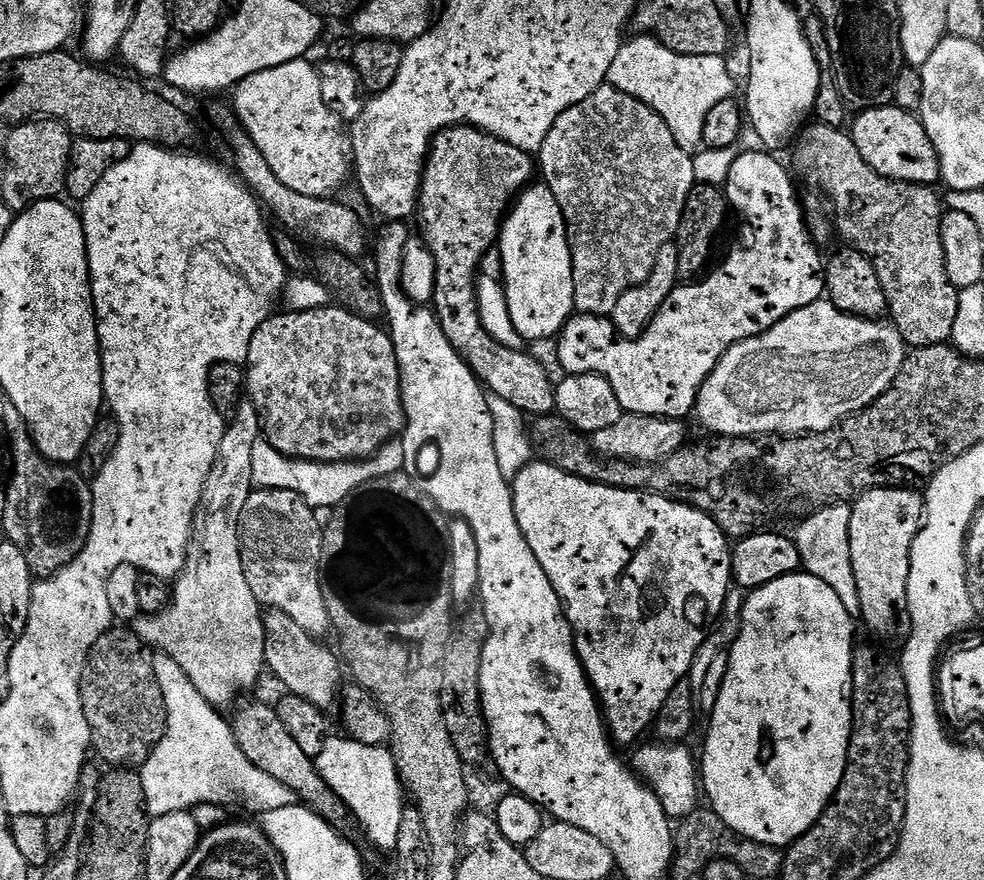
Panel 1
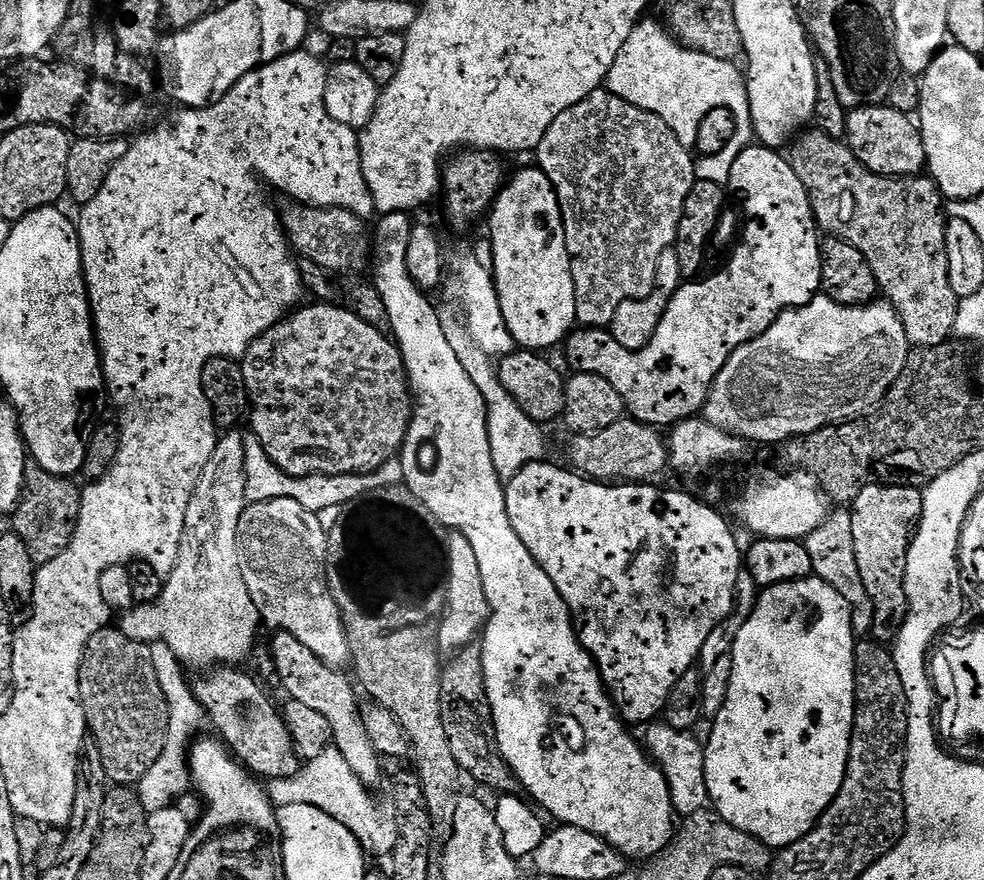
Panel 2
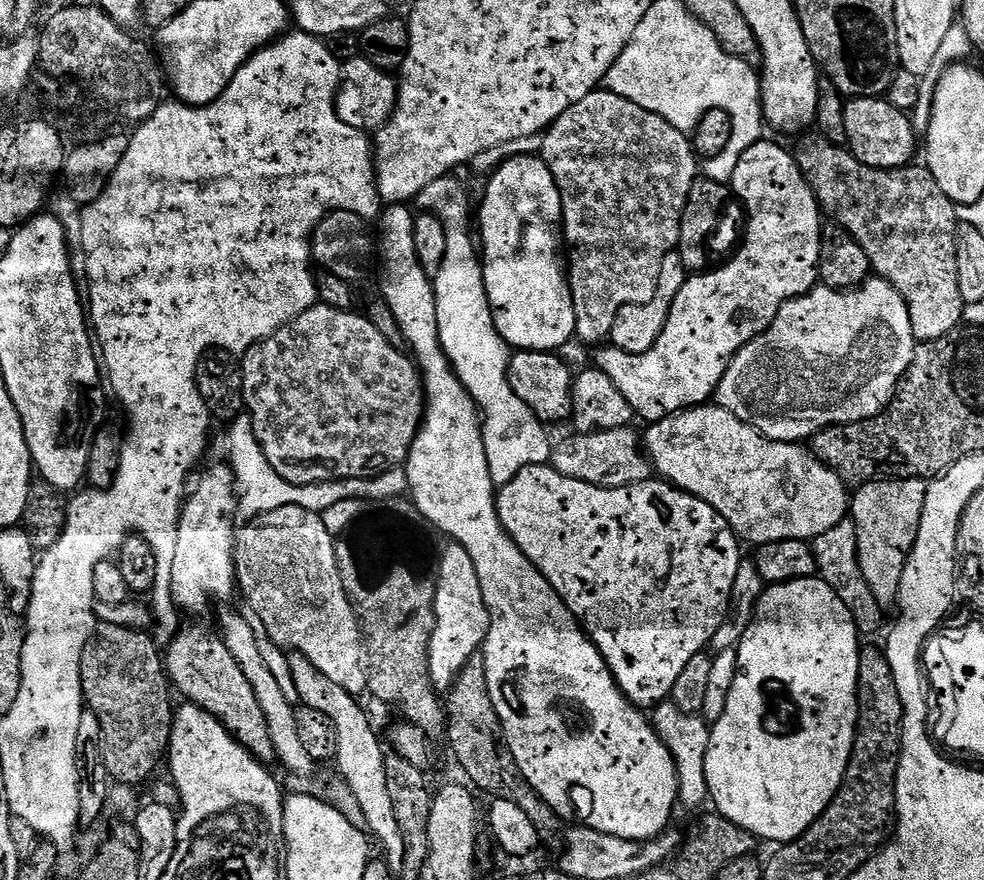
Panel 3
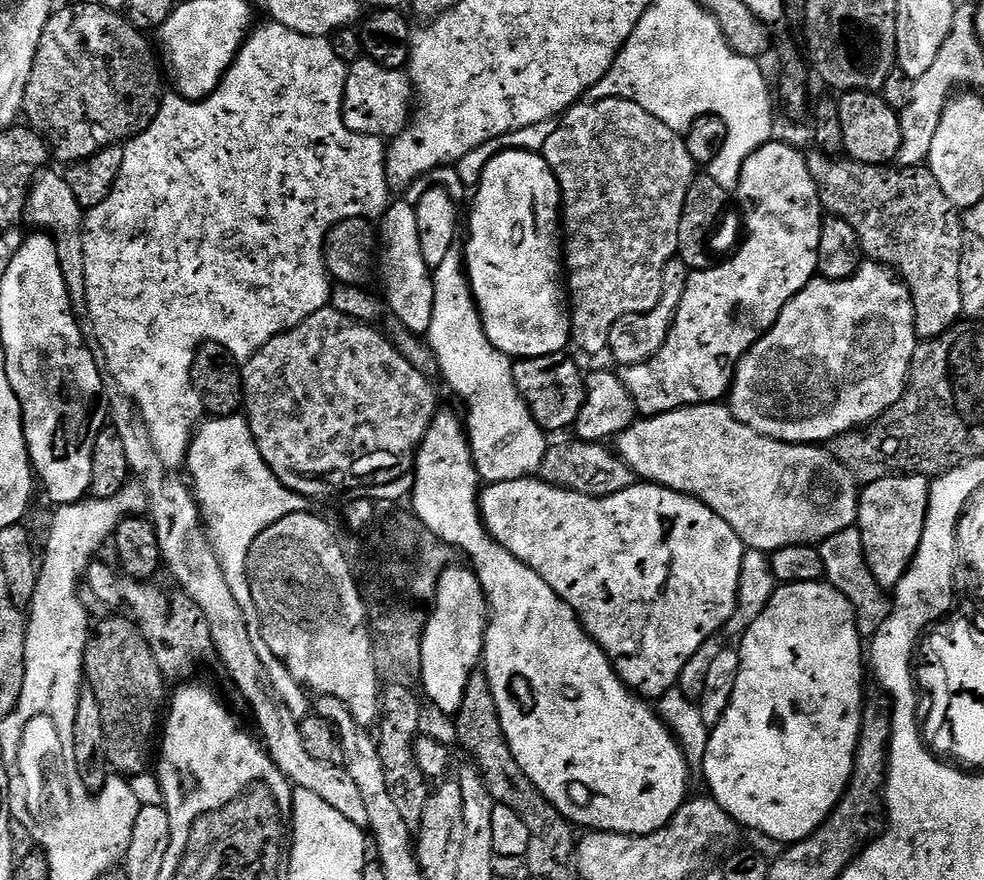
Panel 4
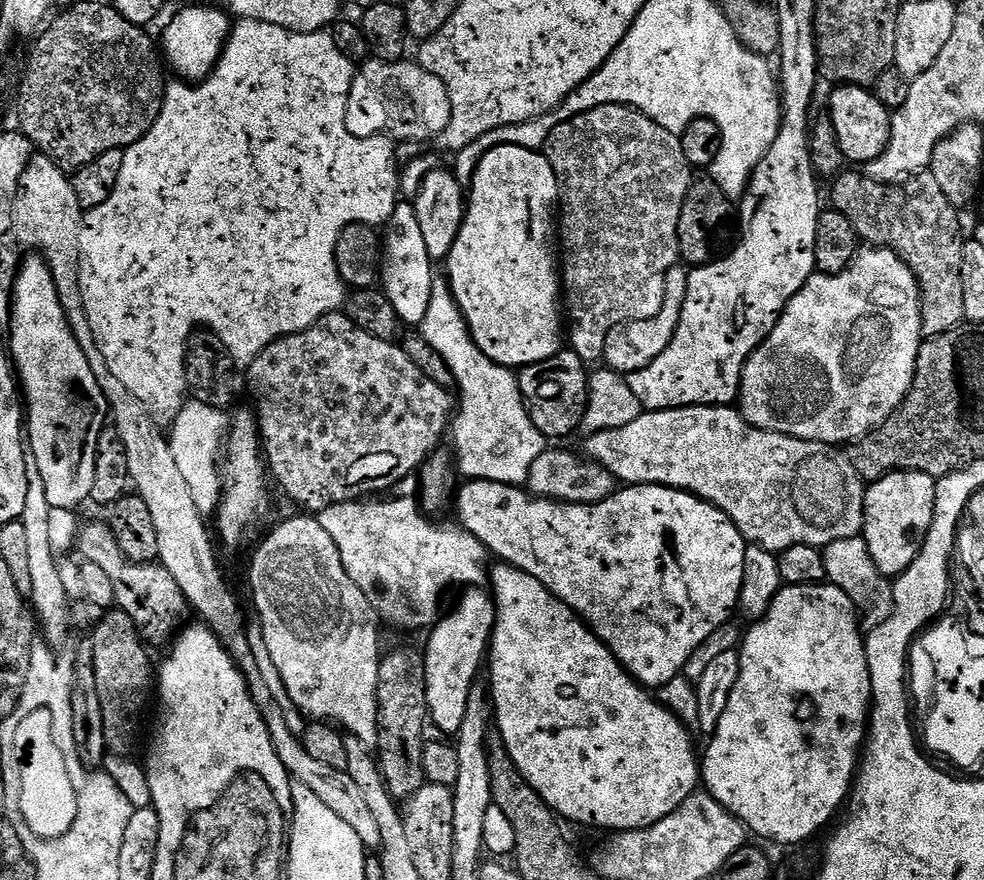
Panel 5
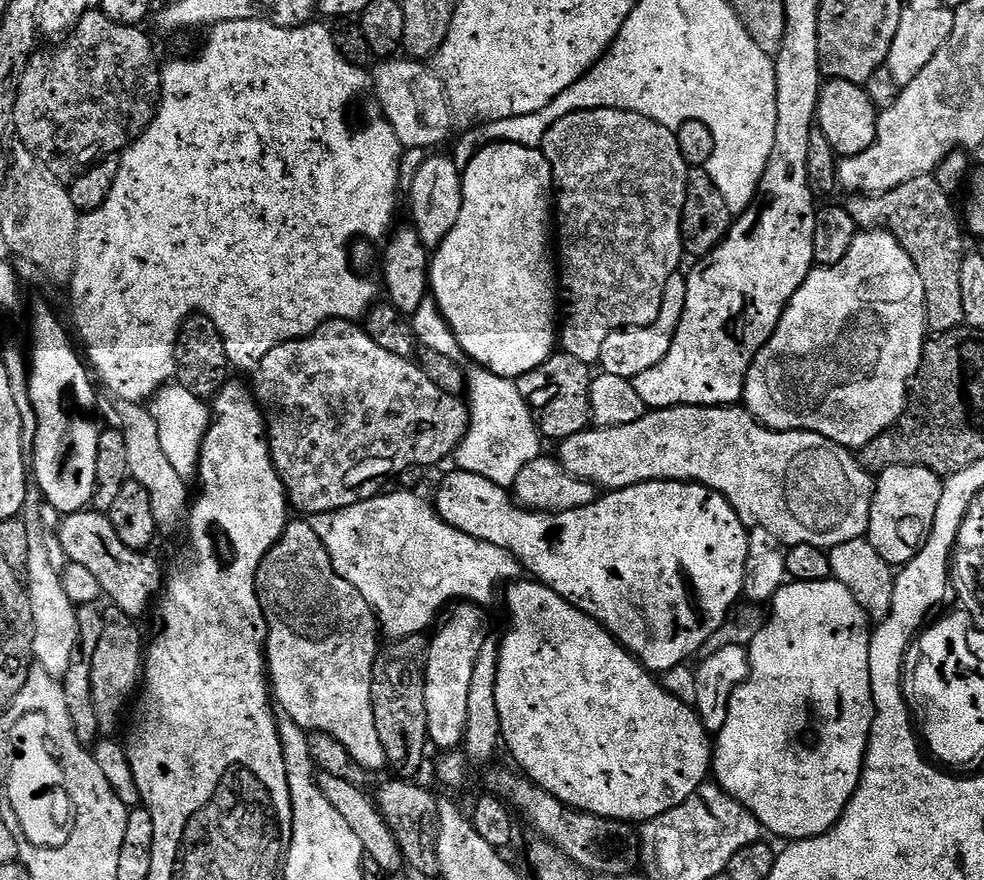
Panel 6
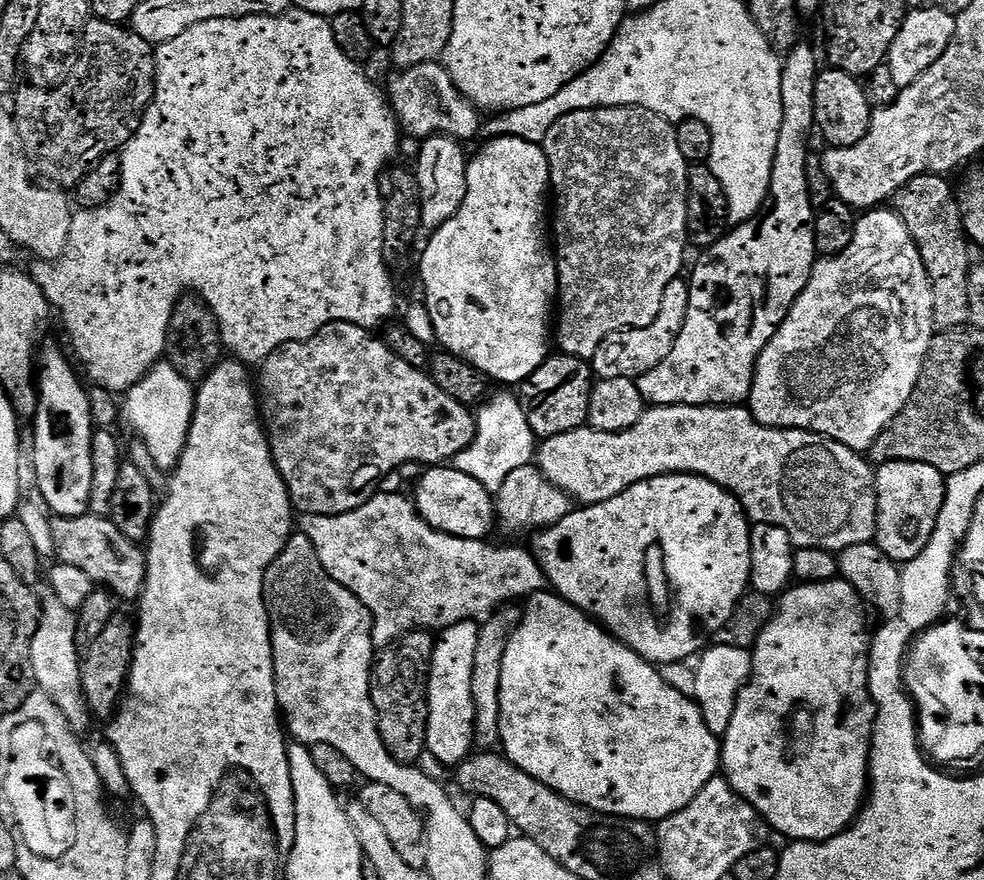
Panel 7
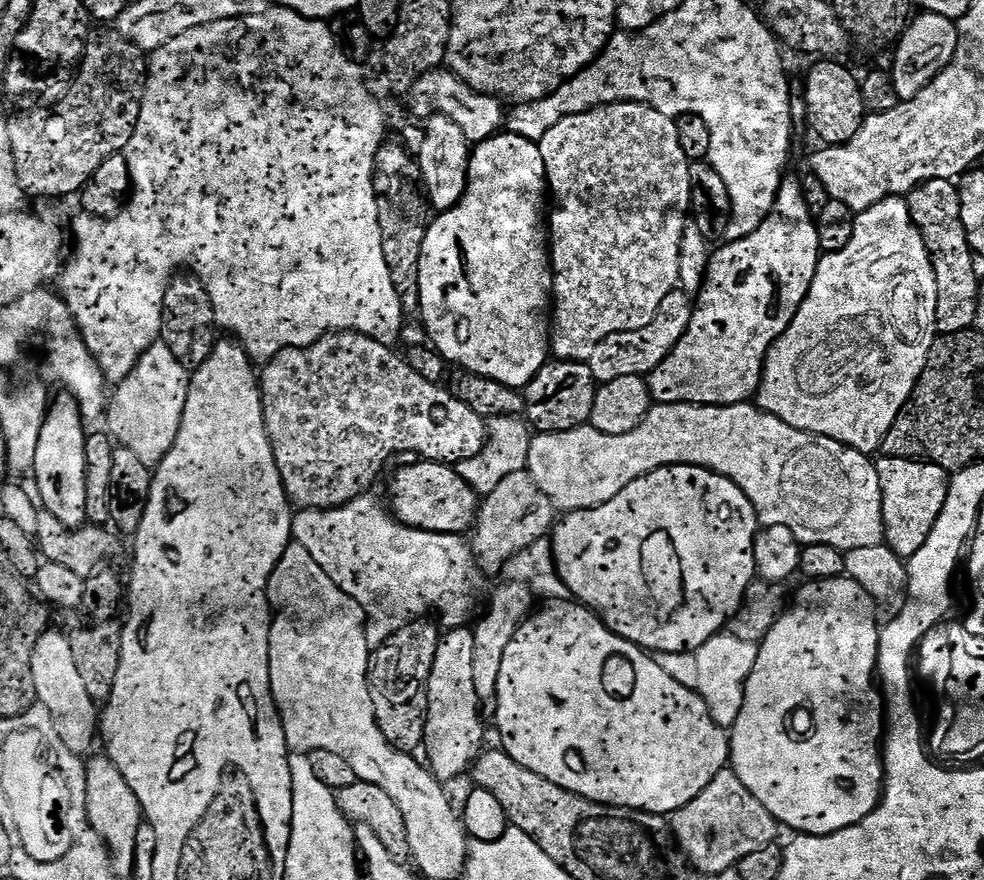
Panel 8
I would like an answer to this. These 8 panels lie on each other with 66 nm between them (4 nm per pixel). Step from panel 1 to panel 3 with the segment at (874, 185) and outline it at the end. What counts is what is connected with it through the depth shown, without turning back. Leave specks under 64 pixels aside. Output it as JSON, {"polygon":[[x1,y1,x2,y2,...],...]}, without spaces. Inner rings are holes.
{"polygon":[[819,134,801,135,796,142,796,165,812,188,823,215,848,231,854,242,866,250,866,258,870,258,873,273,879,279,890,282,890,286,902,294,906,310,910,310,910,326,917,341,937,340,961,327,966,305,962,290,958,290,957,205,946,198,946,194,942,194,938,182,934,182,927,167,871,168,858,162,858,158,854,158,847,147,834,145]]}

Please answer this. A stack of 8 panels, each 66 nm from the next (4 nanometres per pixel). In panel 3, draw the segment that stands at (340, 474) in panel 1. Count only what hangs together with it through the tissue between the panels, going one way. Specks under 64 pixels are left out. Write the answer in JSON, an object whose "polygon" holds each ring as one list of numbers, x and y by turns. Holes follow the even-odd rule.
{"polygon":[[245,414,231,421,229,428,232,429,228,432,228,441,225,442,224,448,228,451,229,462,227,463,230,465,230,471,236,478,238,512,241,517,244,515,244,518,255,518,261,512,282,510,282,506,298,506,302,510,328,514,331,508,336,508,339,504,346,503,347,500,383,502,395,500,401,495,402,472,399,467,391,468,372,480,331,480,306,486,291,484,286,482,286,478,277,474,274,466,270,466,270,462,266,462,266,454,262,454,262,446,254,434,254,426,249,416]]}

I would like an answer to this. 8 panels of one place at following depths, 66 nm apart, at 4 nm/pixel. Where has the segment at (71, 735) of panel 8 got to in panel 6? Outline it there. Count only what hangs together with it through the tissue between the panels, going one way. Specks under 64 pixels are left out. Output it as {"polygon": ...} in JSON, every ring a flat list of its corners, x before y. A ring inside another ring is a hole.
{"polygon":[[29,487,24,509,20,518,26,522,30,537,30,558,26,561,26,587,30,598,30,614,34,614,34,642,32,655,35,663,43,668,46,674,62,678,70,670,70,657,74,655,74,646,78,642,77,605,70,602,66,594,64,577,50,566,49,552,43,541,45,526,42,509,44,499,39,488]]}

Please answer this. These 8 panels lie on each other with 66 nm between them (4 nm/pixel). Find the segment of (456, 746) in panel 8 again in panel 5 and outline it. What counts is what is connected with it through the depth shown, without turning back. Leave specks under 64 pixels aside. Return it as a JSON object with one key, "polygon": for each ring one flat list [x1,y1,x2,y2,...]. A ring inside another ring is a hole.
{"polygon":[[468,586,463,592,464,597,457,602,456,609,449,616,441,615,427,633,428,649,422,652,430,724,433,729,436,727,448,734,455,734,462,726,462,718,466,718,466,702,472,685,477,683,480,663,483,660,485,663,492,627,496,624,496,605,483,587]]}

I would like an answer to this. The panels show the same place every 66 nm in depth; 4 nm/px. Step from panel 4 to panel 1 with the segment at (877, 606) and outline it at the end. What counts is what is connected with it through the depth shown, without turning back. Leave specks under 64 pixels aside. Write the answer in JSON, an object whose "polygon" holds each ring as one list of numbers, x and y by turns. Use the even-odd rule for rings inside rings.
{"polygon":[[828,504,824,508,815,509,794,531,794,539,798,546,798,554,803,571,814,578,822,578,834,594,846,606,852,617,859,617,862,602,858,598,858,582,854,580,854,562,850,562,850,518,852,504]]}

